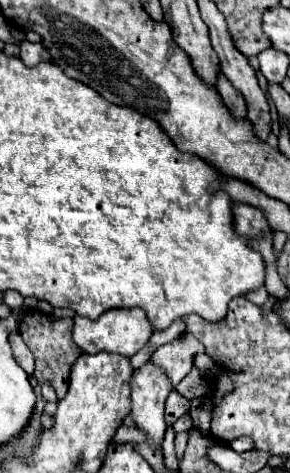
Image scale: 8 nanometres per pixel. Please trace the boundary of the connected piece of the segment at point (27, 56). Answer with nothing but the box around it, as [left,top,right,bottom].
[20,41,52,67]

